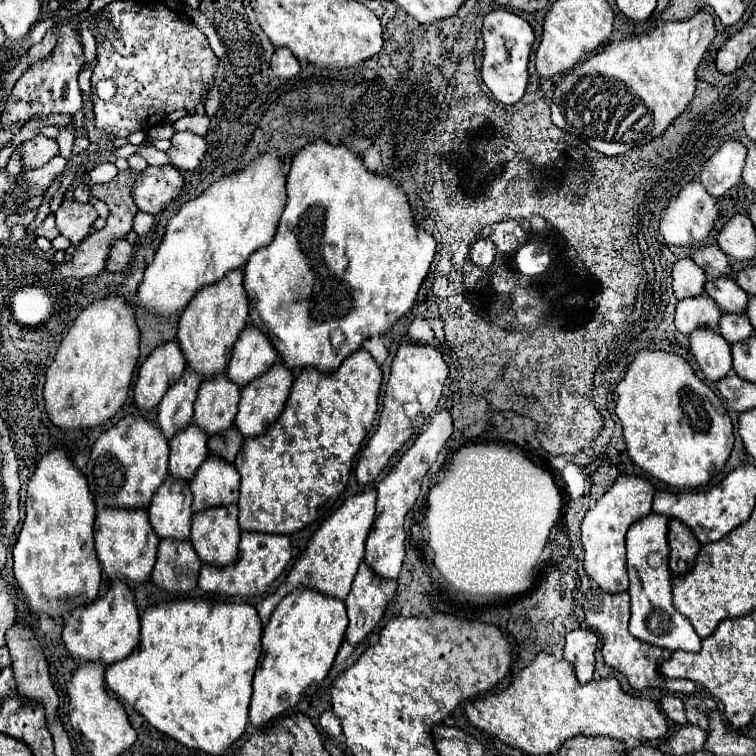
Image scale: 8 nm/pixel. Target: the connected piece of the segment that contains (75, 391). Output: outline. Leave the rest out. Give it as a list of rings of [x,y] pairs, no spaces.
[[[111,295],[85,307],[75,319],[69,333],[65,335],[65,339],[61,341],[55,361],[47,369],[43,397],[51,423],[61,429],[91,429],[115,417],[115,413],[123,407],[129,395],[129,385],[133,379],[137,357],[139,357],[139,329],[135,323],[135,315],[131,307],[123,301],[123,297]]]

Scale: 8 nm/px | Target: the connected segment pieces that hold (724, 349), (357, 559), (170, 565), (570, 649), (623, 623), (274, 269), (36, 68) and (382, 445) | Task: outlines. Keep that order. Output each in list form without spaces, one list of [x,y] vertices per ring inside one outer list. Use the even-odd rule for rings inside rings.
[[[699,329],[691,337],[691,351],[709,381],[719,381],[731,371],[731,347],[715,331]]]
[[[367,489],[363,493],[349,497],[327,521],[323,521],[323,525],[311,537],[303,557],[289,571],[285,583],[273,595],[257,603],[257,613],[261,617],[261,623],[267,625],[273,609],[281,603],[281,599],[299,587],[313,589],[313,591],[319,591],[321,595],[345,601],[351,591],[351,581],[357,573],[357,567],[363,561],[365,539],[373,525],[373,519],[375,519],[375,489]]]
[[[163,539],[157,551],[157,563],[153,567],[151,579],[153,583],[167,593],[191,593],[197,587],[197,577],[201,571],[201,561],[187,543],[171,543],[171,539]]]
[[[575,629],[565,637],[565,659],[573,665],[579,683],[589,683],[595,671],[597,635],[589,629]]]
[[[591,591],[583,603],[583,609],[585,609],[585,623],[589,627],[595,627],[601,637],[603,637],[603,659],[605,663],[619,671],[631,685],[631,689],[647,689],[647,687],[653,687],[653,689],[661,689],[661,691],[669,691],[669,693],[675,693],[675,695],[691,695],[695,691],[699,691],[699,685],[695,681],[687,681],[687,679],[667,679],[659,667],[663,661],[669,659],[671,651],[667,649],[661,649],[661,647],[653,647],[653,645],[647,645],[639,639],[635,639],[629,631],[627,631],[627,625],[629,625],[629,593],[603,593],[603,591]]]
[[[319,139],[311,145],[307,145],[305,149],[301,149],[293,157],[291,169],[287,175],[287,203],[285,203],[283,215],[279,219],[277,233],[275,233],[271,245],[255,251],[243,269],[243,273],[245,273],[243,287],[245,287],[247,299],[249,299],[249,323],[253,327],[261,329],[269,337],[271,345],[277,349],[285,367],[289,367],[293,371],[305,369],[305,367],[315,367],[317,371],[327,373],[327,375],[335,373],[339,369],[341,361],[345,357],[349,357],[351,353],[355,353],[365,339],[385,335],[397,323],[397,319],[403,317],[403,313],[411,311],[411,307],[417,299],[417,291],[419,291],[419,287],[421,287],[423,279],[427,277],[429,267],[433,263],[435,247],[437,247],[437,241],[423,227],[419,227],[415,223],[405,193],[391,179],[385,179],[385,177],[379,177],[379,175],[373,175],[371,171],[367,171],[363,161],[353,151],[349,151],[345,145],[333,147],[333,145]],[[335,329],[341,329],[345,335],[345,341],[337,349],[331,345],[331,331],[335,331]]]
[[[71,15],[61,21],[55,19],[55,23],[53,23],[53,33],[57,37],[55,49],[45,59],[35,61],[27,67],[23,77],[15,83],[13,93],[7,101],[5,113],[1,115],[1,123],[9,123],[9,129],[13,127],[11,123],[29,121],[35,115],[77,113],[81,109],[83,97],[81,97],[81,91],[77,85],[77,77],[85,65],[85,53],[83,53],[83,45],[77,39],[77,25],[79,25],[79,15]]]
[[[415,343],[399,347],[391,365],[389,381],[387,381],[379,427],[375,435],[369,439],[355,467],[355,475],[361,485],[375,481],[379,473],[385,469],[385,465],[389,463],[391,455],[397,453],[415,431],[421,431],[427,415],[431,415],[437,407],[437,401],[441,397],[441,389],[447,377],[449,377],[449,367],[445,365],[441,353],[435,347],[415,345]]]

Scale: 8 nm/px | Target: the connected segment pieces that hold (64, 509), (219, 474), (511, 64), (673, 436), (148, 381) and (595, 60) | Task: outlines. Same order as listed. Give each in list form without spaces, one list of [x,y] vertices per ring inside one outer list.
[[[55,449],[55,451],[49,451],[47,455],[43,455],[43,459],[39,461],[33,477],[29,479],[29,485],[27,485],[27,501],[25,501],[25,511],[27,511],[27,517],[25,517],[25,523],[21,527],[21,533],[17,537],[17,543],[13,547],[13,573],[15,573],[15,579],[17,579],[17,585],[19,589],[23,591],[25,599],[27,599],[27,607],[33,615],[47,615],[47,617],[63,617],[67,611],[73,611],[79,603],[89,603],[91,599],[95,599],[95,595],[99,593],[99,585],[101,585],[101,565],[97,561],[97,555],[95,555],[95,547],[93,547],[93,521],[95,521],[95,505],[93,505],[93,499],[91,499],[91,493],[89,493],[89,485],[87,485],[87,479],[83,477],[83,473],[67,459],[65,451],[61,449]]]
[[[207,457],[191,481],[193,513],[235,505],[239,499],[239,473],[219,457]]]
[[[495,9],[483,19],[483,63],[481,63],[481,77],[489,91],[495,95],[497,101],[505,105],[517,103],[527,87],[527,63],[529,53],[535,41],[535,33],[531,25],[515,13],[505,9]]]
[[[639,351],[623,381],[615,389],[615,413],[623,425],[623,437],[631,461],[647,475],[673,489],[697,489],[707,485],[727,463],[733,449],[733,425],[719,397],[693,373],[691,365],[665,351]]]
[[[169,341],[157,347],[139,367],[137,383],[133,387],[133,399],[137,409],[153,411],[167,393],[167,389],[179,381],[183,371],[185,357],[177,341]]]
[[[699,11],[683,23],[659,23],[647,35],[609,43],[557,83],[551,103],[553,123],[579,135],[591,149],[607,157],[647,145],[691,105],[697,67],[713,39],[713,17]]]

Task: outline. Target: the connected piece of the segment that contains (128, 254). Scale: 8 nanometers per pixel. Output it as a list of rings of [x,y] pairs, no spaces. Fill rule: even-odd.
[[[119,239],[113,243],[111,247],[111,255],[107,259],[107,271],[111,273],[119,273],[119,271],[125,271],[129,265],[131,265],[131,259],[133,259],[133,245],[125,239]]]

